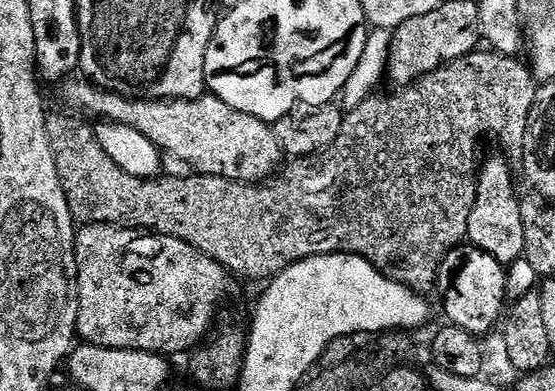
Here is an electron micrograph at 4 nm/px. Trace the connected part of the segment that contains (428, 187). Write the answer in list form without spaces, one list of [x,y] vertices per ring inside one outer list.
[[[474,52],[463,56],[459,60],[449,62],[446,66],[441,66],[435,72],[425,74],[418,82],[412,82],[410,86],[400,87],[397,94],[389,94],[386,98],[370,96],[363,100],[355,109],[348,111],[343,120],[343,128],[339,136],[331,143],[327,149],[322,150],[312,160],[309,158],[299,158],[290,161],[272,180],[264,184],[250,184],[247,182],[232,182],[226,178],[216,178],[210,174],[197,174],[189,176],[193,178],[136,178],[130,174],[125,174],[107,152],[103,152],[103,144],[99,144],[96,129],[88,121],[74,116],[72,113],[65,114],[50,113],[45,119],[45,131],[47,140],[51,144],[51,152],[55,156],[55,168],[59,172],[59,180],[63,184],[63,192],[67,198],[69,210],[74,219],[81,224],[107,224],[108,226],[124,226],[130,230],[144,230],[154,234],[166,234],[172,238],[183,240],[191,244],[199,252],[203,252],[207,257],[215,259],[220,266],[225,267],[230,275],[241,278],[265,278],[272,279],[281,273],[288,266],[294,266],[296,262],[301,262],[305,258],[313,258],[317,254],[354,254],[360,258],[366,258],[380,274],[387,276],[391,280],[401,282],[414,292],[425,292],[425,289],[432,287],[437,280],[437,273],[447,256],[456,246],[462,245],[466,241],[469,233],[469,217],[473,201],[477,195],[477,175],[479,173],[479,157],[477,149],[481,146],[481,137],[484,134],[494,134],[501,141],[501,146],[505,150],[520,151],[524,144],[524,130],[528,122],[528,114],[532,110],[533,102],[537,98],[539,83],[533,77],[533,71],[524,61],[520,62],[520,57],[509,57],[496,52]]]

